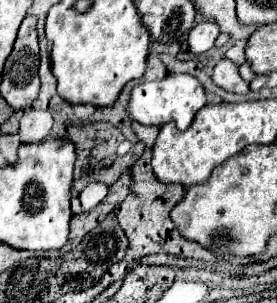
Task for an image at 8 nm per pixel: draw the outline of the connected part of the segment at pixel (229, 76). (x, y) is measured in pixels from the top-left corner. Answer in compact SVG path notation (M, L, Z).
M222 58L214 70L212 70L212 80L216 86L228 90L228 92L234 92L234 94L248 94L250 92L250 86L246 80L242 80L242 76L238 74L238 66L228 60L228 58Z

